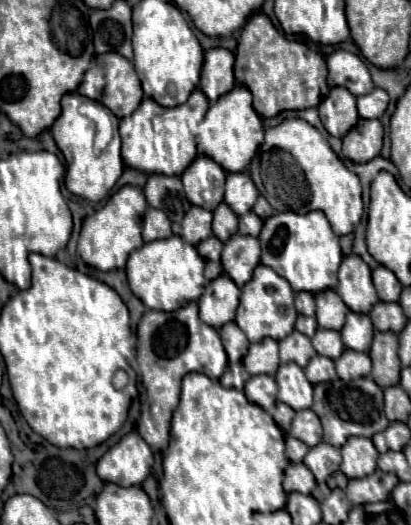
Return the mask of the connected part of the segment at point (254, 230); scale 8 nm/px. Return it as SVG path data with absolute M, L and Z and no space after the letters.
M247 212L239 216L239 234L249 234L249 236L259 236L263 226L263 220L255 212Z

